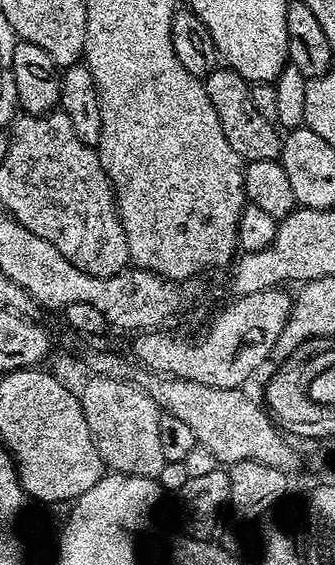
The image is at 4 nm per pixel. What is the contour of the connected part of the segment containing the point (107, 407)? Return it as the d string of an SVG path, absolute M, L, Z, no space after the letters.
M95 376L89 380L80 389L80 400L88 431L96 443L96 451L100 451L103 466L116 473L158 479L161 472L168 468L164 451L160 451L160 419L163 412L158 404L131 381Z

